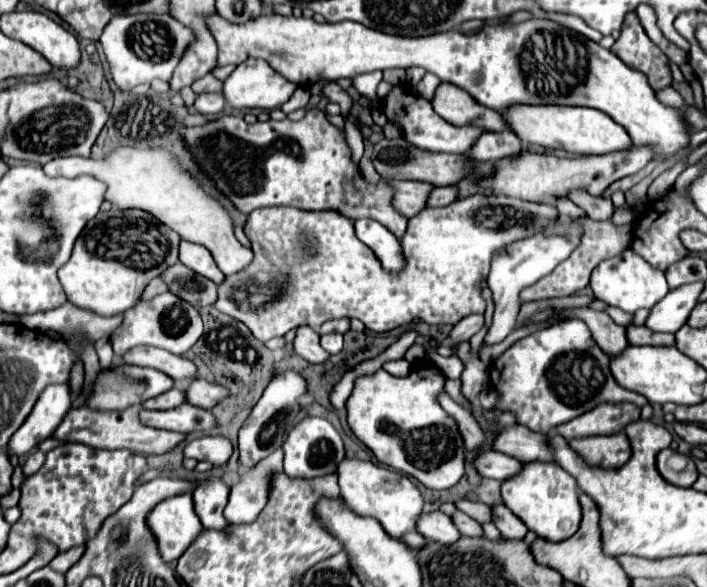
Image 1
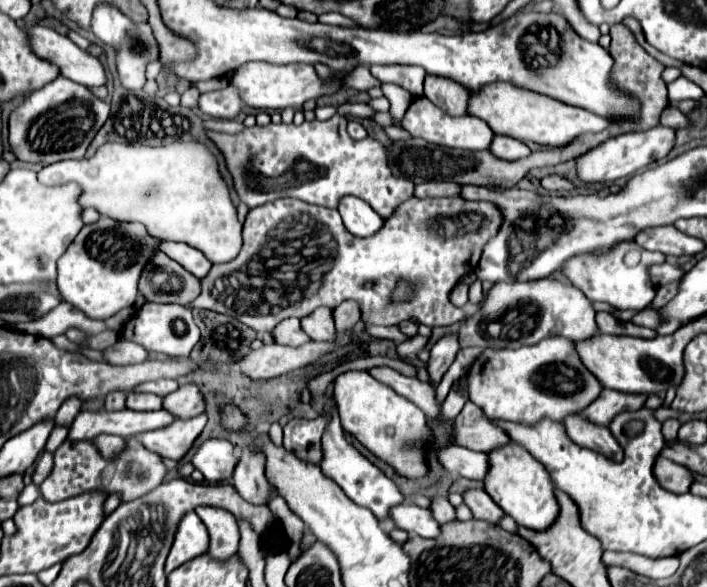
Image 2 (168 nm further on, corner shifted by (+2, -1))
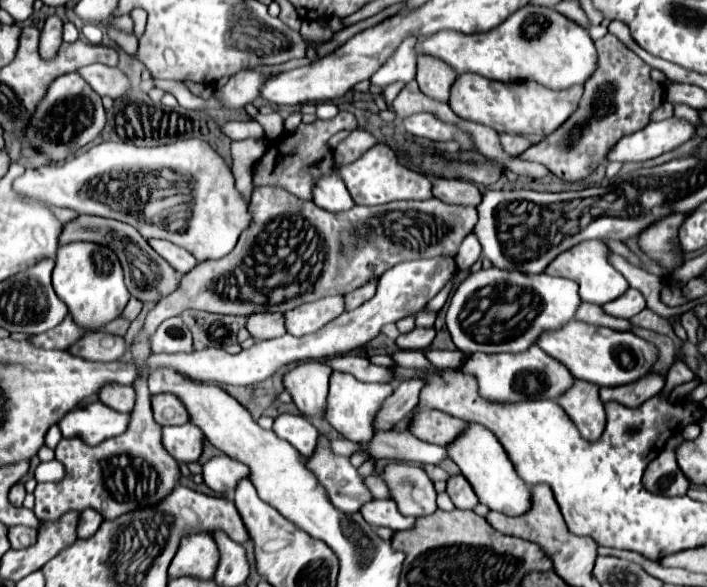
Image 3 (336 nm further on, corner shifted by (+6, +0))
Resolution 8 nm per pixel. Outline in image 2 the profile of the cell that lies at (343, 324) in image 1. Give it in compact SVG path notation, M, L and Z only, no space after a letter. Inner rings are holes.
M347 300L345 304L339 304L339 308L333 310L333 320L335 320L335 328L339 332L351 330L361 320L361 312L359 312L357 302Z

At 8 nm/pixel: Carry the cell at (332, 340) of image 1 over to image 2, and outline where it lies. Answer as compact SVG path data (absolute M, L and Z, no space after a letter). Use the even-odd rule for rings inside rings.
M317 308L313 316L301 320L301 326L305 334L315 342L327 342L327 344L335 342L335 326L329 308Z

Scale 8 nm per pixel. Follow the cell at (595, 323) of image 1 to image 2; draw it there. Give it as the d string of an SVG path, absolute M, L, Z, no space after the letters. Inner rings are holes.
M543 278L535 282L495 284L483 308L473 312L467 324L459 328L459 344L461 348L519 348L537 344L539 340L553 334L579 342L593 338L599 332L601 330L595 320L595 310L579 288L561 284L555 278Z

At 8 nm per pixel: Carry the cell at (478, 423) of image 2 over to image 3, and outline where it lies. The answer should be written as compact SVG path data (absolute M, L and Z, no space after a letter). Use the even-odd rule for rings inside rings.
M435 409L417 411L417 415L413 415L413 423L409 423L409 431L417 435L417 439L443 447L451 443L463 429L465 429L465 421Z

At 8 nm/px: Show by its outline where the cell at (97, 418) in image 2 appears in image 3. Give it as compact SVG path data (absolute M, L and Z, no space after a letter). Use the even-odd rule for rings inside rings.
M95 401L85 407L69 411L57 425L65 439L79 437L85 445L99 445L109 437L117 437L127 429L129 415L109 409L107 405Z

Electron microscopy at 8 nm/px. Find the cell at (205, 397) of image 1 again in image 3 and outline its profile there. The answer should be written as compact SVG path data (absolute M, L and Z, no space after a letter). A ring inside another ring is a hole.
M171 393L153 395L151 407L153 407L153 417L159 425L181 425L189 421L183 403Z

